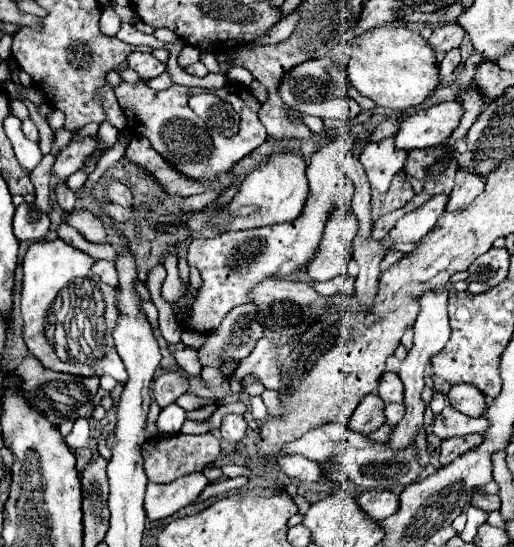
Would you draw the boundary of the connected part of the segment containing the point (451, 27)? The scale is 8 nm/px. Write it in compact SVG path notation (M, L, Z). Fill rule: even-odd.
M448 24L448 26L438 26L438 28L434 28L434 32L432 32L432 38L430 38L430 46L432 46L432 50L436 52L436 54L444 54L444 52L448 52L448 50L452 50L452 48L458 48L458 46L462 46L462 42L464 42L464 36L466 36L466 32L464 32L464 28L460 26L460 24Z

